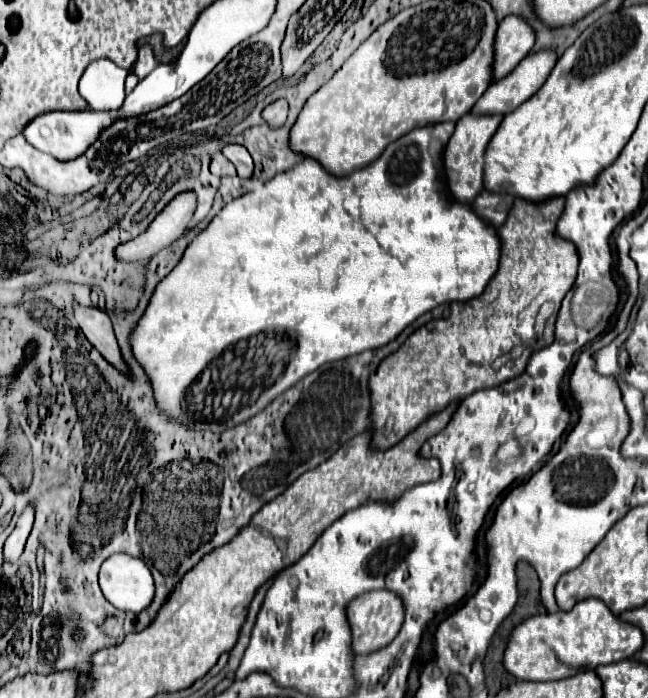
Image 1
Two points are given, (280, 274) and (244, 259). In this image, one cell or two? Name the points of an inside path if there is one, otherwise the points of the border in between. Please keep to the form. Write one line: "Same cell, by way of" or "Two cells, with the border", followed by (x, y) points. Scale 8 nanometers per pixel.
Same cell, by way of (262, 266)

